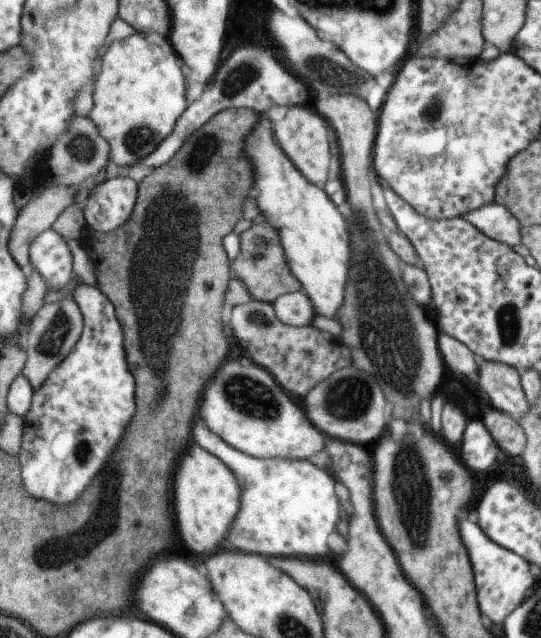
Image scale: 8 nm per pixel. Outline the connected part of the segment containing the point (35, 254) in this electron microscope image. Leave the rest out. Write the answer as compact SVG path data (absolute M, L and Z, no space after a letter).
M53 228L37 236L30 256L33 267L41 274L47 286L60 290L75 279L73 253L67 245L66 237Z

